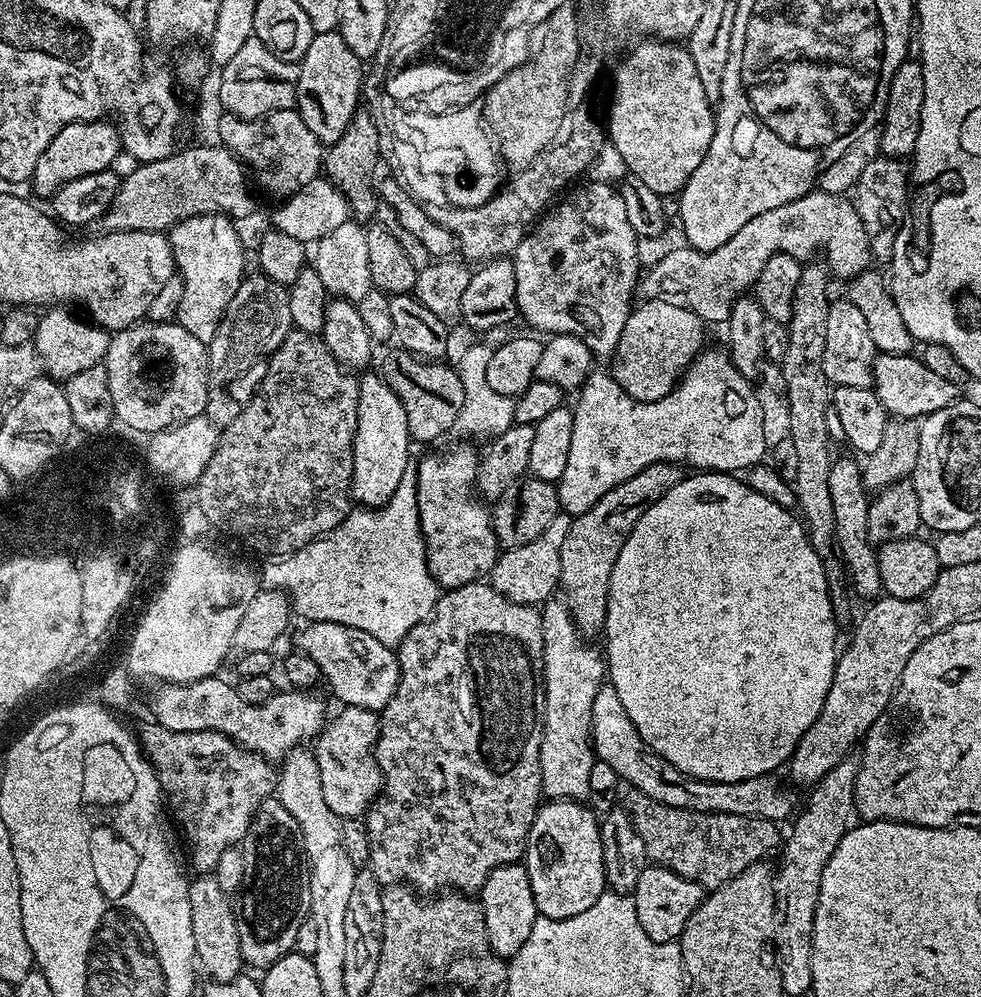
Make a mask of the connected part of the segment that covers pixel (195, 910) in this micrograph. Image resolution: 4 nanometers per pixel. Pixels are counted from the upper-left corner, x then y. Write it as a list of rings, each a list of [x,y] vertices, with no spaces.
[[[200,874],[188,885],[190,894],[190,926],[194,926],[194,946],[199,967],[213,981],[233,980],[245,967],[242,950],[238,946],[236,909],[229,893],[218,886],[215,875]]]

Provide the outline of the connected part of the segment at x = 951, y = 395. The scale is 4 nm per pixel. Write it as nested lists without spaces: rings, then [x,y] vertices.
[[[881,353],[873,368],[873,387],[887,413],[893,417],[915,420],[945,409],[946,406],[955,403],[960,396],[959,385],[939,377],[925,366],[917,355],[909,353],[902,355]]]

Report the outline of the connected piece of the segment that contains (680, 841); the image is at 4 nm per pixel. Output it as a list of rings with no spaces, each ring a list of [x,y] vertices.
[[[633,791],[631,795],[632,801],[626,804],[628,816],[634,822],[634,830],[638,830],[638,838],[642,838],[642,846],[646,846],[649,861],[682,878],[698,881],[705,890],[722,886],[730,878],[742,874],[742,870],[761,863],[767,852],[781,847],[782,832],[780,836],[777,821],[738,814],[678,810],[654,802],[654,798],[641,792]]]

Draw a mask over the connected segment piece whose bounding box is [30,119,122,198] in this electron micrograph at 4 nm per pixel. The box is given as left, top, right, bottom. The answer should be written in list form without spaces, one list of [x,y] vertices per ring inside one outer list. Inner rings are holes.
[[[107,119],[79,120],[54,134],[54,142],[42,150],[42,158],[34,165],[34,174],[30,188],[44,198],[51,198],[66,182],[74,182],[74,178],[86,178],[86,174],[98,174],[111,168],[114,158],[121,151],[120,133],[115,123]]]

